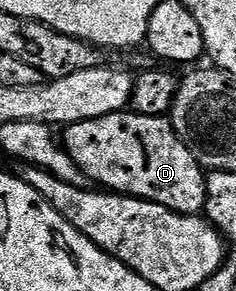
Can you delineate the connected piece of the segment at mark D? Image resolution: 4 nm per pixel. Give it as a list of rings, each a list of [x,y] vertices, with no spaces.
[[[125,109],[118,113],[110,113],[106,117],[98,117],[94,121],[78,121],[77,123],[71,123],[69,127],[63,128],[62,135],[64,135],[64,139],[62,138],[62,146],[66,154],[72,158],[72,162],[80,168],[81,172],[83,172],[87,178],[89,175],[89,177],[96,182],[93,184],[99,185],[104,189],[115,189],[123,195],[130,195],[134,198],[161,203],[164,206],[168,206],[170,210],[177,211],[182,215],[199,216],[201,212],[204,211],[204,202],[208,200],[208,185],[206,182],[205,168],[202,166],[196,152],[177,135],[176,129],[172,125],[171,118],[163,115],[138,115],[131,109]]]

